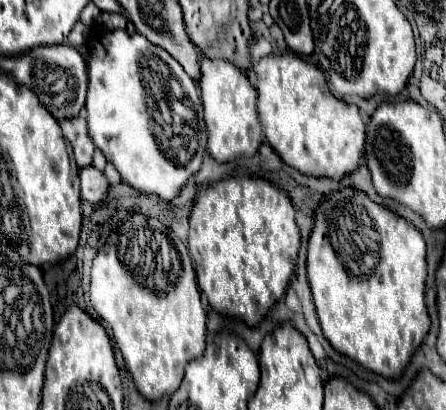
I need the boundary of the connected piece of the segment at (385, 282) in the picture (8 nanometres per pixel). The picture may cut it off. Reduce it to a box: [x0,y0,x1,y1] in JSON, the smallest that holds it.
[306,187,430,379]

